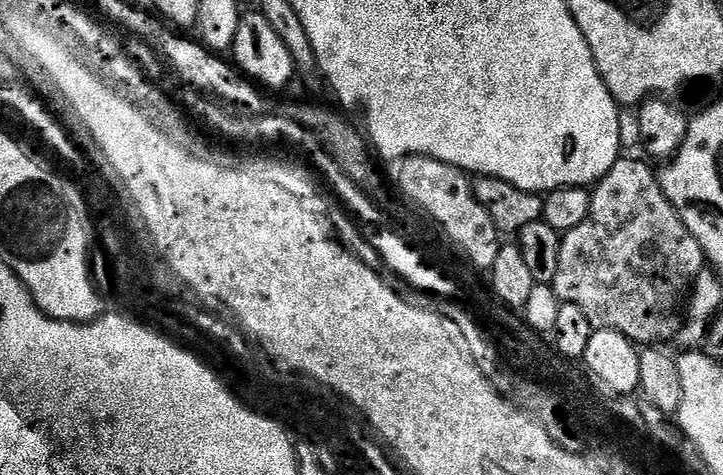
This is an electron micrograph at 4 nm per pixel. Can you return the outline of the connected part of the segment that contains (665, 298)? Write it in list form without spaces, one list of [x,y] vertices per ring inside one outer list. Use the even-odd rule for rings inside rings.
[[[621,158],[614,162],[614,166],[610,166],[610,170],[598,181],[591,189],[592,201],[590,202],[590,215],[586,218],[586,222],[574,226],[574,230],[563,233],[560,238],[560,253],[558,254],[558,270],[552,279],[552,289],[559,300],[566,304],[578,306],[578,310],[582,310],[582,314],[586,314],[586,319],[590,322],[590,326],[594,330],[601,328],[609,328],[618,334],[622,334],[627,340],[632,341],[637,346],[660,346],[677,335],[682,323],[682,312],[676,307],[680,304],[680,299],[689,295],[690,289],[697,276],[705,271],[706,261],[704,251],[698,246],[698,240],[694,238],[694,234],[690,234],[690,230],[686,230],[686,222],[682,222],[682,218],[678,218],[678,210],[674,210],[674,206],[666,198],[666,194],[660,185],[659,175],[652,172],[653,165],[651,163],[643,164],[640,160],[632,160],[636,158]]]

